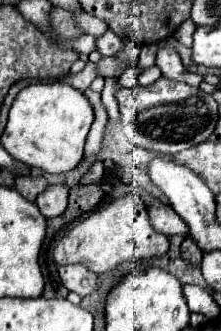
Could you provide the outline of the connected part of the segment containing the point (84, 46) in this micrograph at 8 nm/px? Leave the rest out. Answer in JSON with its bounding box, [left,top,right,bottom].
[68,34,96,54]

